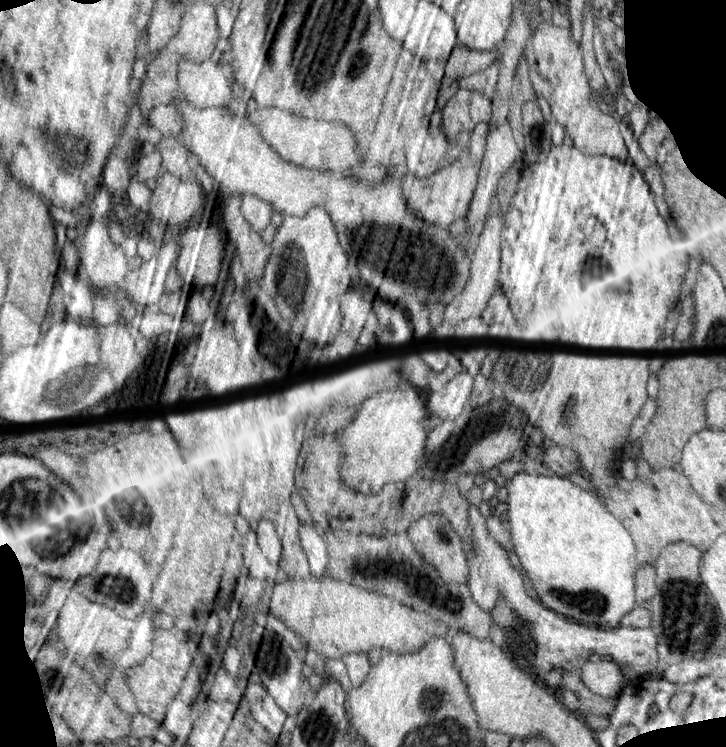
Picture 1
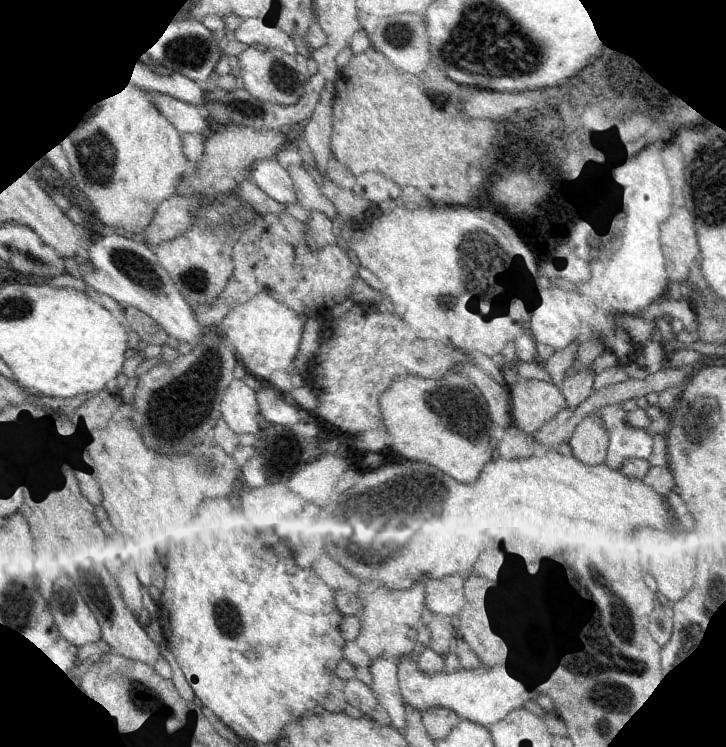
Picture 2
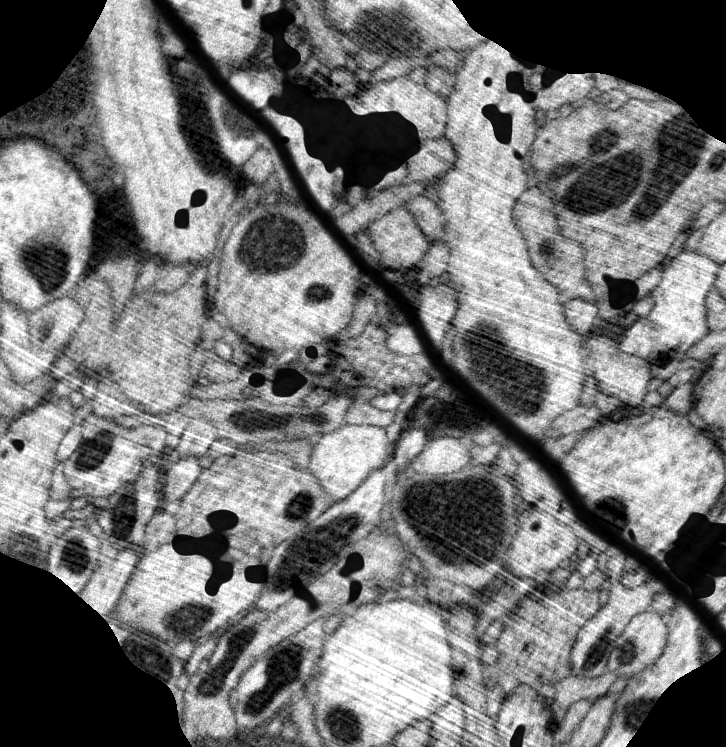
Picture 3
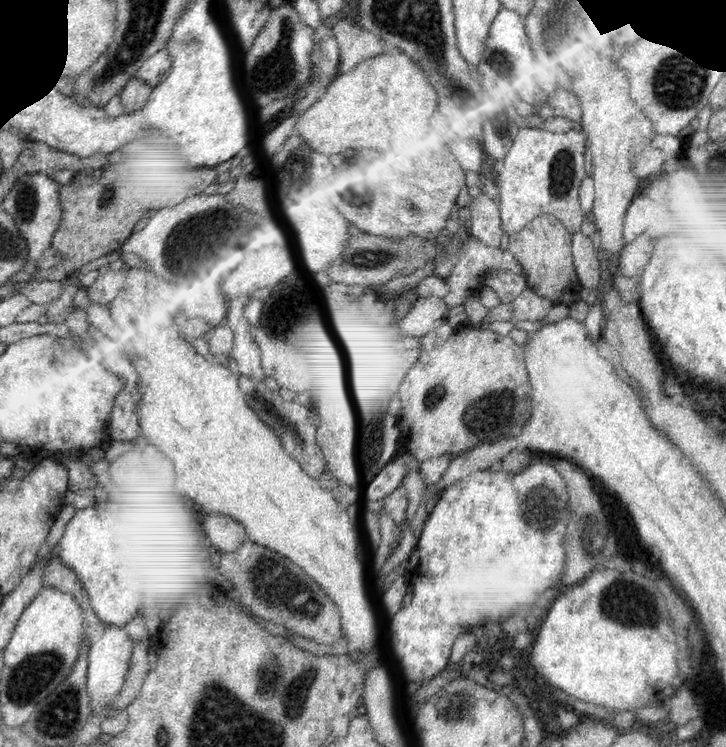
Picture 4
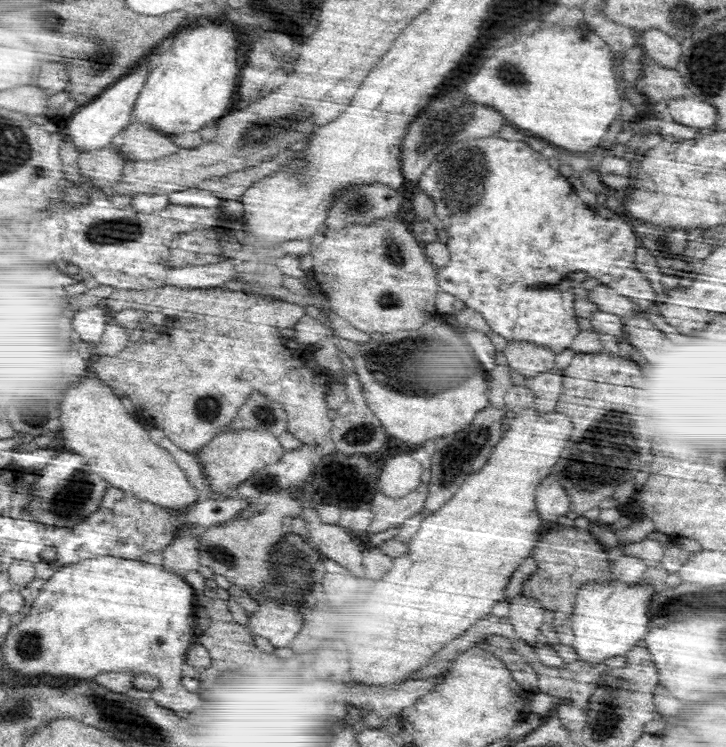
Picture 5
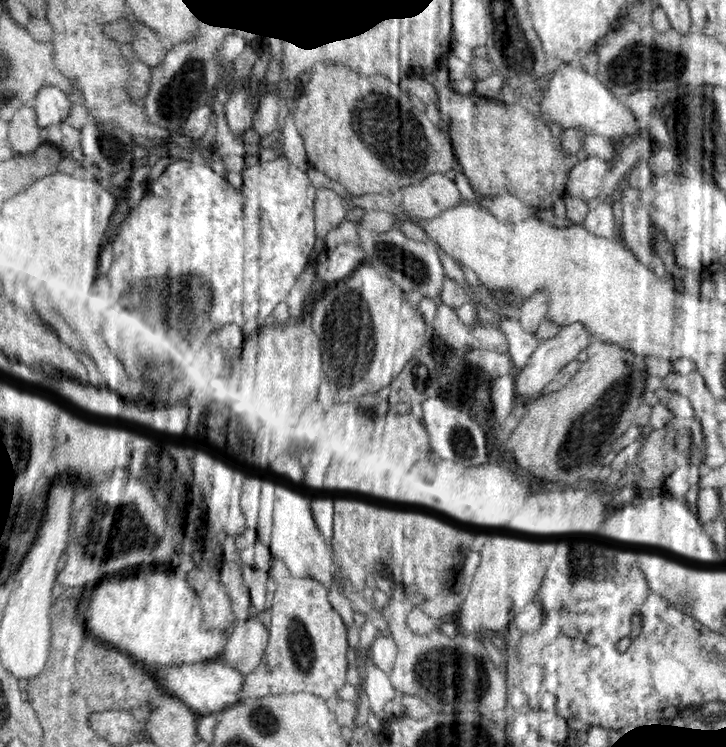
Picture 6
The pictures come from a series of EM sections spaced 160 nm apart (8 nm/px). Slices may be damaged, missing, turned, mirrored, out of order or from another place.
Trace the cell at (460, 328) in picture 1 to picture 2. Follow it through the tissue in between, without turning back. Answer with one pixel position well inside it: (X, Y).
(269, 506)

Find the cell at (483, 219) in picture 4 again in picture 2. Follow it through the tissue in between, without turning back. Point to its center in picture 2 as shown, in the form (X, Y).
(311, 197)

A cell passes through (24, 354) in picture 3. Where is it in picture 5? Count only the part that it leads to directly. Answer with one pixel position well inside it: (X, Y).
(141, 141)

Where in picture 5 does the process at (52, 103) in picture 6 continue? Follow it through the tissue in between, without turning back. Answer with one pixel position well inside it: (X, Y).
(692, 111)

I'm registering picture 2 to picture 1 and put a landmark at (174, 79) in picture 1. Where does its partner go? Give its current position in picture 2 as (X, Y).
(655, 513)

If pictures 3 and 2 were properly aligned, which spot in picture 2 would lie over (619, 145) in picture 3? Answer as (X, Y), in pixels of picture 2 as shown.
(606, 638)

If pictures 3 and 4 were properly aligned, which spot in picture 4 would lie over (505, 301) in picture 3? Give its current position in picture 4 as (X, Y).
(303, 523)

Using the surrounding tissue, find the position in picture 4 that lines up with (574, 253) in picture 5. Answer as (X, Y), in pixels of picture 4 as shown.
(415, 607)

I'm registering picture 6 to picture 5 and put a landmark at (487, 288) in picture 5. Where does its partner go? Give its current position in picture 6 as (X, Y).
(250, 265)

